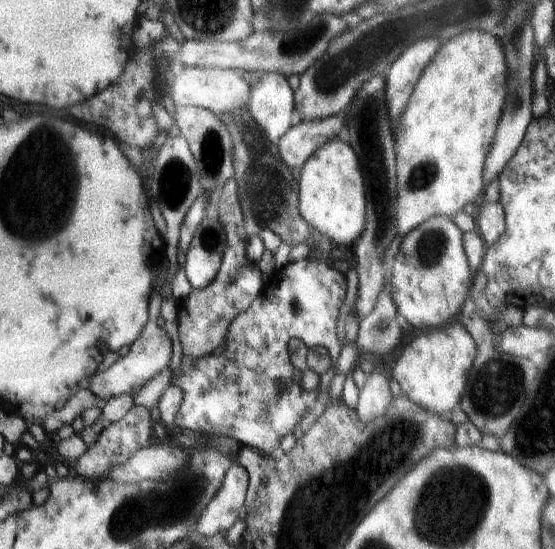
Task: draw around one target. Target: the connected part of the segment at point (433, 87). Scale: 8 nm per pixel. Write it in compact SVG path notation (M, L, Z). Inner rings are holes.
M477 29L463 31L446 40L424 68L395 132L396 217L398 236L405 236L434 216L455 216L465 204L478 204L484 195L486 156L506 107L507 63L502 40Z

